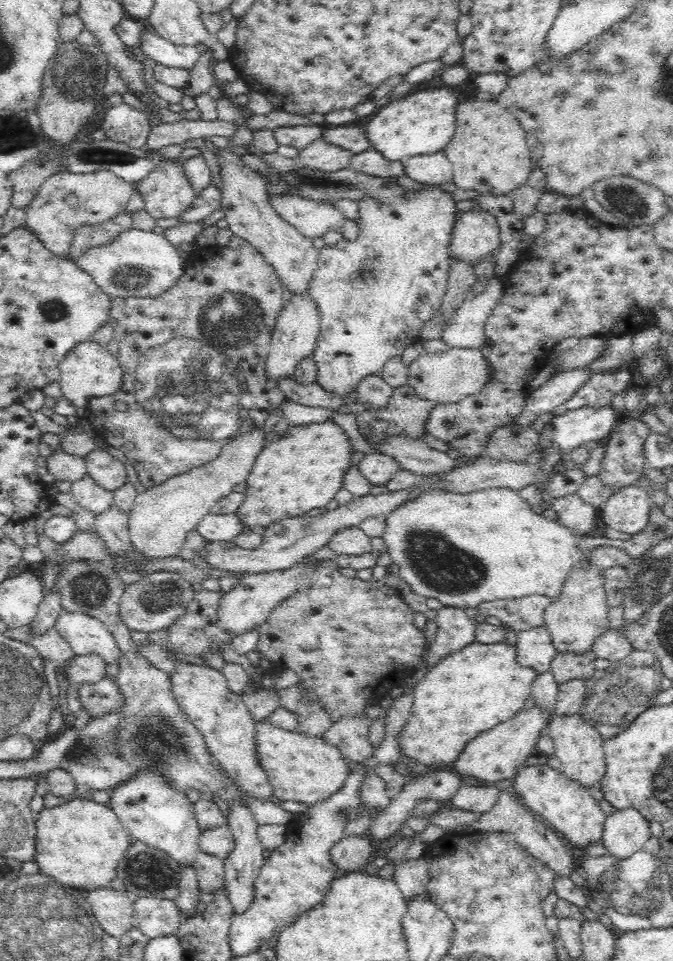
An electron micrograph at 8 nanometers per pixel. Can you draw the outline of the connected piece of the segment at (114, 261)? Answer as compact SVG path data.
M137 228L122 232L112 242L90 248L76 260L69 258L69 252L64 256L92 276L98 287L112 299L131 296L155 297L168 292L168 288L172 288L176 280L184 274L186 264L186 259L182 259L180 251L168 241L166 235Z

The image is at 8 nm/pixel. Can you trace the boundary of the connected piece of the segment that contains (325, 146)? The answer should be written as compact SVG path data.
M320 137L299 151L297 160L300 165L306 165L318 171L332 172L350 166L354 155L352 151L329 143L324 137Z

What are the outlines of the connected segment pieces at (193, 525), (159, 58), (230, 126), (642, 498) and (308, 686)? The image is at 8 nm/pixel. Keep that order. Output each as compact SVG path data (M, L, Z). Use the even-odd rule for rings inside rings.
M261 427L242 432L226 441L215 460L138 493L132 510L128 512L129 534L134 553L142 553L144 559L178 556L187 533L197 529L216 501L244 485L266 446L263 440L267 435Z
M146 26L142 36L141 49L150 60L169 67L192 70L200 60L201 53L194 46L176 46L157 36L152 28Z
M217 118L214 120L183 119L175 123L160 123L151 127L147 148L157 151L172 144L182 144L186 140L196 140L196 138L208 141L210 136L225 136L230 140L235 133L234 123Z
M637 484L618 489L600 508L602 522L634 536L649 524L651 504L651 494Z
M330 559L321 560L317 564L313 572L312 584L300 587L299 591L278 603L278 607L274 607L274 610L269 614L268 620L264 624L260 624L256 629L259 632L259 641L255 650L259 652L259 658L265 658L270 661L278 672L290 671L295 673L297 686L303 692L303 700L317 698L321 702L323 709L330 715L333 723L336 720L340 720L340 718L344 718L344 716L365 716L364 712L366 712L368 706L379 702L387 702L390 690L398 687L407 676L422 667L425 660L424 646L426 646L426 637L414 625L414 611L406 605L398 589L386 586L382 581L374 581L373 579L364 581L358 577L348 578L340 573L340 568Z

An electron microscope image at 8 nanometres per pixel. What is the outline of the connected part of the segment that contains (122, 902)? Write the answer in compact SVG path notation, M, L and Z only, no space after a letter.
M110 887L86 892L88 892L86 899L90 911L105 934L121 938L134 927L133 902L126 893L118 892Z

